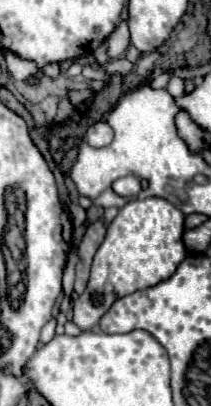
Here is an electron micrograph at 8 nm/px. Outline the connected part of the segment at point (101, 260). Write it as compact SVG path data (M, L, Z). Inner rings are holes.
M161 197L133 199L121 207L117 217L107 225L105 241L93 257L87 289L73 303L73 323L87 331L99 323L101 315L111 307L115 299L169 279L177 265L185 259L183 221L185 215L173 203Z

